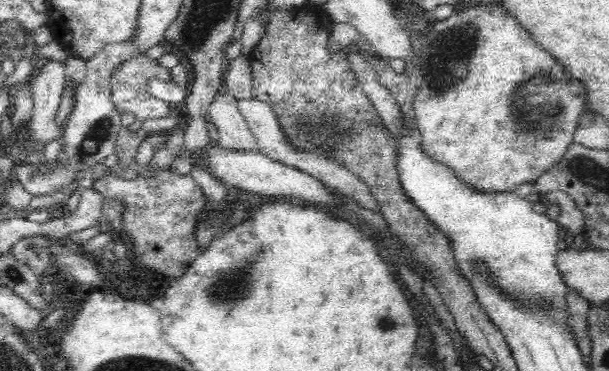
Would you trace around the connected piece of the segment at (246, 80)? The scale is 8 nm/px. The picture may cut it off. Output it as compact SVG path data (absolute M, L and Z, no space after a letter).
M241 54L234 61L230 61L225 65L223 74L223 90L232 94L236 99L252 98L253 87L252 70L249 60Z

